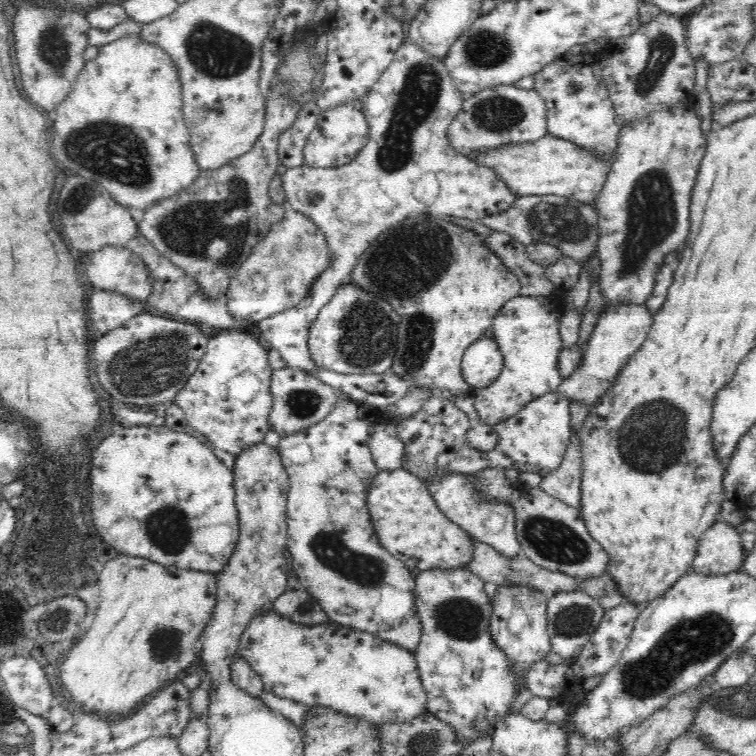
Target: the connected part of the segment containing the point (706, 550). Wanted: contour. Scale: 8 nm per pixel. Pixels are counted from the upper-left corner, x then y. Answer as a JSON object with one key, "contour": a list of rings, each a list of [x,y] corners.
{"contour":[[[720,520],[702,534],[698,554],[690,570],[703,575],[728,574],[742,570],[745,555],[736,527]]]}

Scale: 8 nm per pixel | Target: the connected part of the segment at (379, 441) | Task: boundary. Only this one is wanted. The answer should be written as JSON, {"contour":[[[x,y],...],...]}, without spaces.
{"contour":[[[396,421],[390,424],[376,424],[369,445],[373,461],[380,471],[402,468],[405,446],[397,437]]]}

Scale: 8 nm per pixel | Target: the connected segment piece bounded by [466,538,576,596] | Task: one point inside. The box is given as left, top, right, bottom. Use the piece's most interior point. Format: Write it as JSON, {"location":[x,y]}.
{"location":[492,567]}

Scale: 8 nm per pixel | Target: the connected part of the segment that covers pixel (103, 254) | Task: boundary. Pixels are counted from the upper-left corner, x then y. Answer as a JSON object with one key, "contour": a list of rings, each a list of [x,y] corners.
{"contour":[[[110,245],[92,252],[90,262],[86,262],[86,271],[82,274],[82,278],[86,278],[94,289],[115,291],[142,302],[152,293],[152,282],[154,282],[150,271],[146,269],[146,263],[132,253],[127,246],[113,247]]]}

